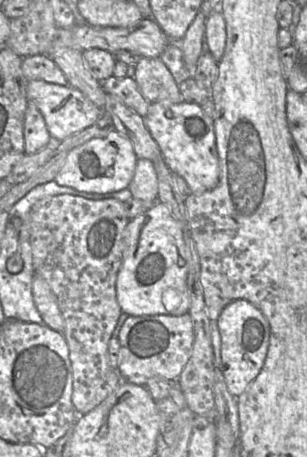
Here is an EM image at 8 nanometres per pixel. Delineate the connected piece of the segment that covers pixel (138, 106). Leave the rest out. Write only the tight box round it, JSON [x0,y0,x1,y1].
[100,76,150,117]

